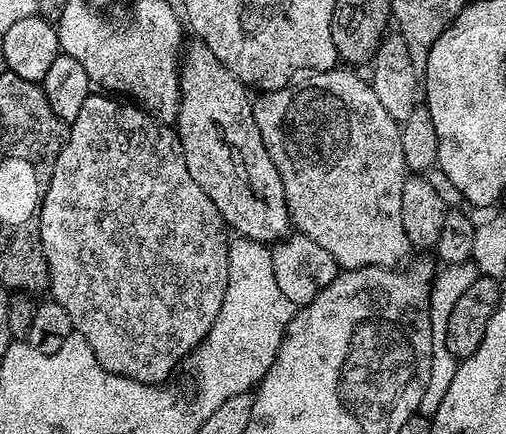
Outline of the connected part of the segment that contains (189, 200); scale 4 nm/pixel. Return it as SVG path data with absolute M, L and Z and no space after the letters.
M93 93L81 105L81 113L70 120L63 148L55 162L53 177L49 181L49 189L43 198L43 208L39 214L41 229L41 245L43 256L47 262L47 272L51 278L49 295L54 302L69 313L74 334L85 337L89 341L89 349L97 357L99 364L106 371L117 373L121 377L129 377L133 381L163 385L175 371L175 366L182 364L192 351L205 342L213 321L217 321L217 313L221 313L221 301L225 301L227 288L227 260L229 258L229 228L224 223L217 205L209 201L205 189L193 181L189 169L185 165L185 153L179 140L178 130L174 126L160 123L153 115L148 115L142 107L107 93Z

